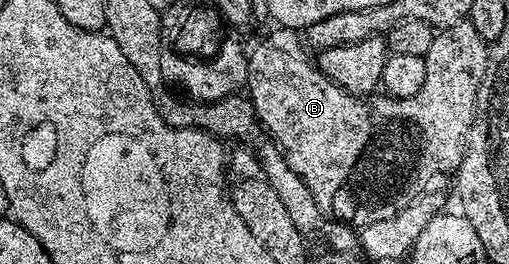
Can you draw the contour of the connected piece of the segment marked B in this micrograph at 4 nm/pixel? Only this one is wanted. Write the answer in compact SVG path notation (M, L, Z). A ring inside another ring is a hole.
M470 19L435 35L432 50L425 56L424 86L412 98L399 100L385 94L353 96L322 73L311 49L295 29L278 26L273 30L249 53L248 98L259 125L274 135L273 143L281 148L294 173L308 186L318 207L329 215L331 212L335 221L360 230L372 222L393 220L400 210L423 195L422 187L433 176L441 172L457 173L466 156L478 91L490 61L488 42L480 38Z

